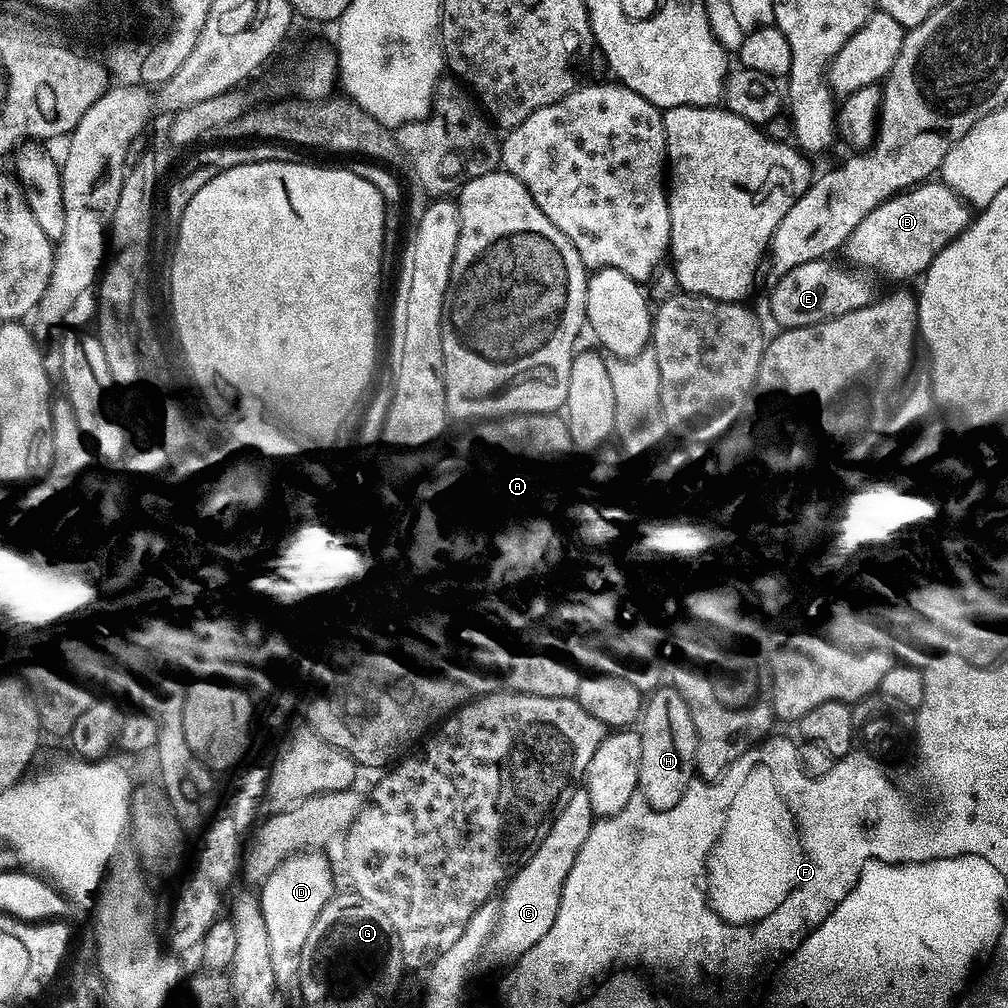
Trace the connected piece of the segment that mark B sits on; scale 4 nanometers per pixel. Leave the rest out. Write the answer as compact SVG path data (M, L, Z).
M925 182L891 196L870 210L870 214L854 226L844 244L842 256L849 265L863 268L877 277L885 276L888 280L920 278L930 262L934 262L939 252L954 242L958 234L965 232L973 219L969 201L953 188L943 182Z

